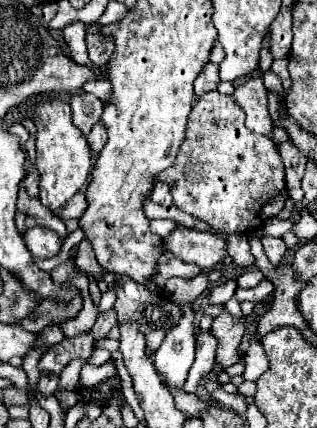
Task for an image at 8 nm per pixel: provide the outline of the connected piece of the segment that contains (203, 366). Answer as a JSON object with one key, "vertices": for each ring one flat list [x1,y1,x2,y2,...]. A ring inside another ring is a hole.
{"vertices":[[203,332,197,336,197,356,195,356,195,362,191,366,191,372,189,372,189,376,185,380,185,388,183,388,187,394,195,394,201,378,213,370,215,348,217,348,217,340,213,340,213,336,209,332]]}

